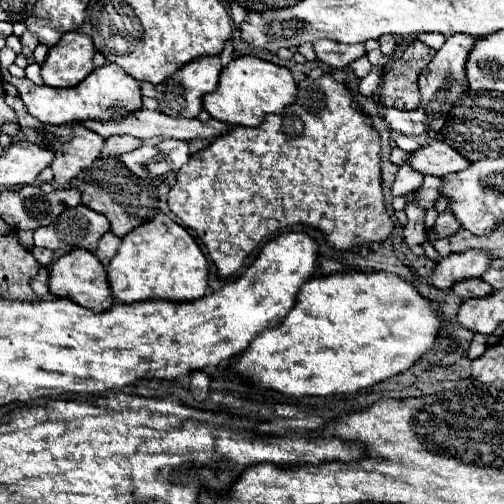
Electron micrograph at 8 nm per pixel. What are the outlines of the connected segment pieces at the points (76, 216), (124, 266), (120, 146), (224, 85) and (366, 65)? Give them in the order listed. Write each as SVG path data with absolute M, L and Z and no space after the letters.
M85 205L65 209L55 225L35 231L35 245L53 251L71 251L83 247L95 251L99 239L109 231L109 219Z
M157 213L155 219L143 223L123 237L123 243L107 267L113 297L121 303L147 299L195 301L207 293L209 263L189 231L175 223L169 215Z
M117 135L105 139L105 145L101 149L101 157L119 157L127 151L133 151L141 145L141 139L135 139L131 135Z
M243 55L233 59L221 71L217 89L203 97L203 109L217 121L229 125L257 127L265 115L281 113L289 103L293 103L295 93L297 93L297 85L287 67L279 67L275 63Z
M361 57L361 59L353 61L353 63L351 63L351 67L353 67L353 73L355 73L359 79L363 79L363 77L371 71L371 63L369 63L369 59L367 59L367 57Z

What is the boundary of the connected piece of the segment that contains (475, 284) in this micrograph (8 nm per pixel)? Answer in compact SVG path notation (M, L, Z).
M465 279L463 283L455 283L453 285L453 293L461 299L467 297L479 297L479 295L489 295L489 291L493 291L491 285L487 285L483 279Z

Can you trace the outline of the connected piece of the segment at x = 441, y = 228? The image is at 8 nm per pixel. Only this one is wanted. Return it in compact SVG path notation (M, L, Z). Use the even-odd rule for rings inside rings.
M447 207L443 213L439 213L439 217L437 217L435 225L433 225L433 229L435 229L435 233L437 233L439 237L449 237L449 235L453 235L459 227L461 227L461 225L457 223L457 217L453 215L453 211L451 211L449 207Z

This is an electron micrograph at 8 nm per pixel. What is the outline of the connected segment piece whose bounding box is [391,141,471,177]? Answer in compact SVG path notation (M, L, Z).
M443 141L429 143L421 149L417 149L413 155L409 155L409 153L401 151L399 147L395 147L391 151L391 161L395 165L401 165L401 163L409 161L411 167L421 171L423 175L439 175L439 177L463 171L471 163L469 159L465 159L461 153L457 153L453 147L449 147Z

